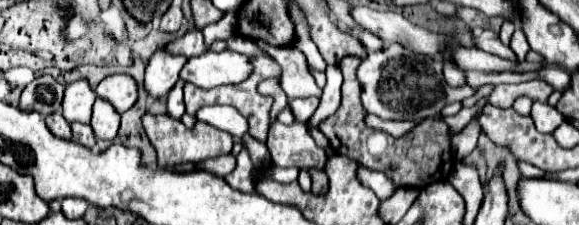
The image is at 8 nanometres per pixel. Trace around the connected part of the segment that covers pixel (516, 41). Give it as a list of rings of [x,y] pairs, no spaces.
[[[516,27],[516,31],[514,31],[514,35],[512,35],[512,41],[510,41],[510,47],[512,47],[512,51],[516,53],[516,57],[518,57],[520,61],[524,61],[526,53],[530,51],[530,47],[528,47],[526,35],[522,33],[522,29],[520,29],[520,27]]]

